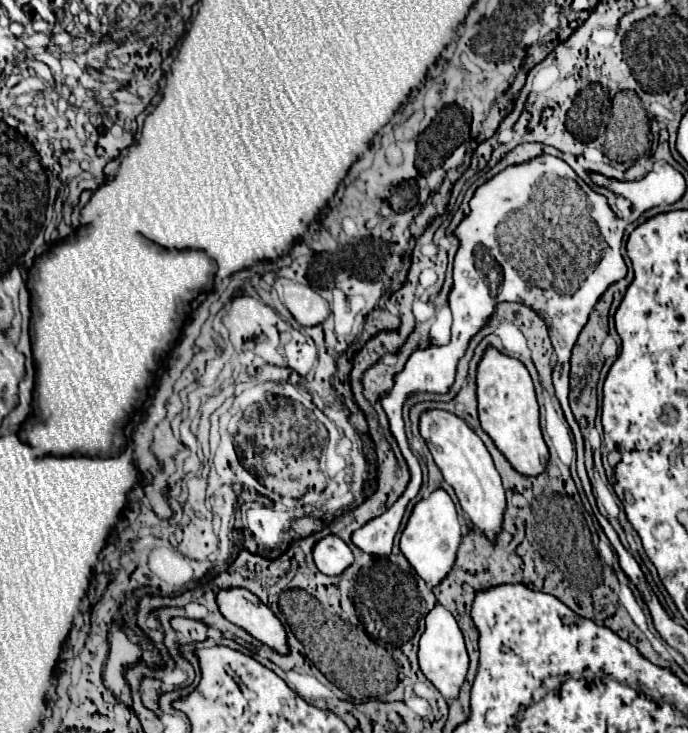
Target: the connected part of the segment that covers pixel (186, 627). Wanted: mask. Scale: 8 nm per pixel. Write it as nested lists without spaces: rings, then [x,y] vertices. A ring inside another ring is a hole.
[[[172,618],[170,620],[172,628],[176,632],[180,632],[188,642],[202,642],[206,640],[206,626],[198,620],[190,620],[190,618]]]

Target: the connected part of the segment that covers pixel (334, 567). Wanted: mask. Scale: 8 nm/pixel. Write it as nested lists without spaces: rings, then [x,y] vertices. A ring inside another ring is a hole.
[[[328,534],[328,536],[320,538],[314,544],[312,556],[314,556],[314,562],[316,562],[318,570],[328,574],[328,576],[342,574],[344,568],[348,568],[352,564],[352,560],[354,560],[352,550],[348,548],[348,544],[342,542],[334,534]]]

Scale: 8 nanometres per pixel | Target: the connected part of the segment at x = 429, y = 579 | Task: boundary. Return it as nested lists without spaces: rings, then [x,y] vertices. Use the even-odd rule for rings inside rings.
[[[436,488],[434,492],[430,492],[430,496],[422,498],[412,508],[408,524],[400,536],[400,550],[412,564],[412,568],[418,572],[418,576],[426,580],[428,586],[436,586],[450,572],[460,538],[462,538],[462,526],[456,514],[456,506],[452,498],[446,494],[446,490]]]

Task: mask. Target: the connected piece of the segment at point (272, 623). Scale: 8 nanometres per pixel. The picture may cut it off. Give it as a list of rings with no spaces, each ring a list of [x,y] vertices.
[[[226,588],[216,594],[216,604],[226,620],[244,628],[256,640],[280,654],[288,652],[286,632],[274,612],[246,588]]]

